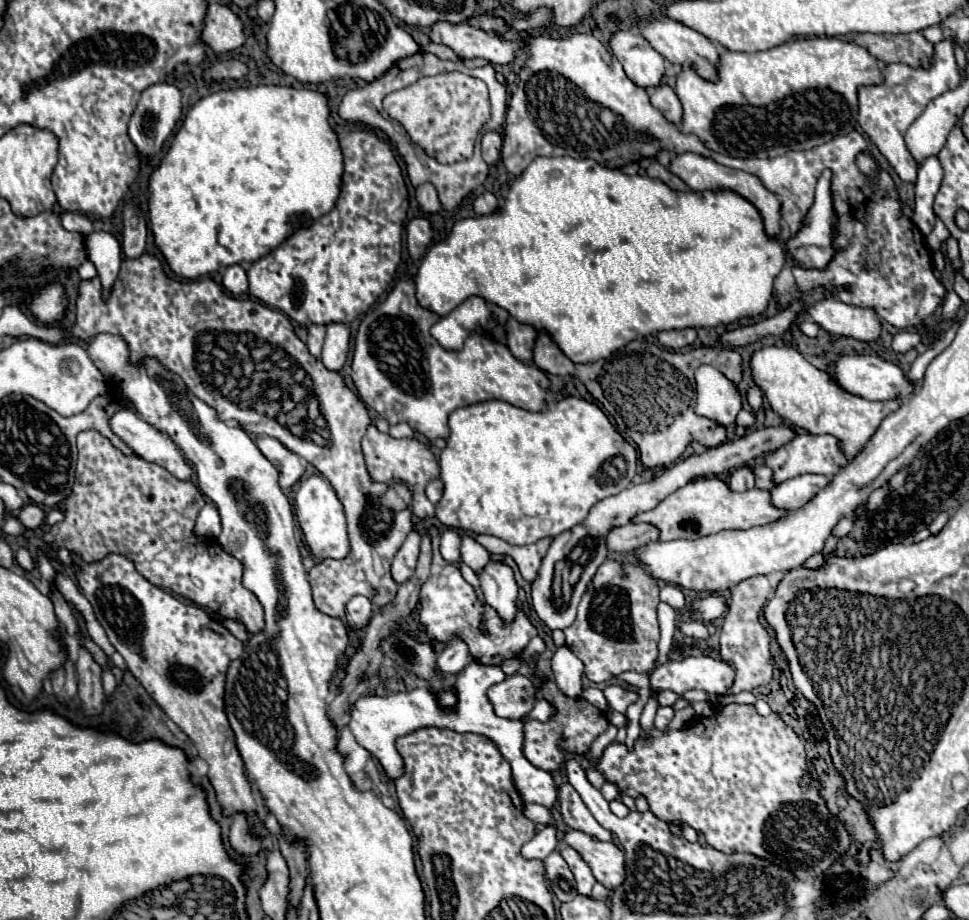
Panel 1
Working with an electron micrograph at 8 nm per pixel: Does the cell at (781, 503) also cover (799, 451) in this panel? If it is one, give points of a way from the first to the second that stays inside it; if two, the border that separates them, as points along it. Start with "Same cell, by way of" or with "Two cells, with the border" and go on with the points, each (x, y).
Two cells, with the border (776, 485), (781, 485), (781, 482), (789, 481), (791, 478), (796, 478), (797, 476), (803, 474), (818, 474), (821, 476), (826, 476), (830, 479)

